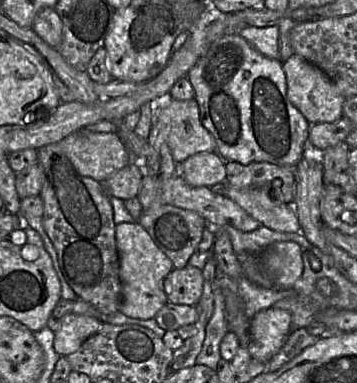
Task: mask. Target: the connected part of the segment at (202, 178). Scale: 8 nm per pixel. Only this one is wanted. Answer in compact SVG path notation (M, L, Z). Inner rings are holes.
M200 152L179 165L184 181L193 187L211 187L226 181L225 161L217 152Z

